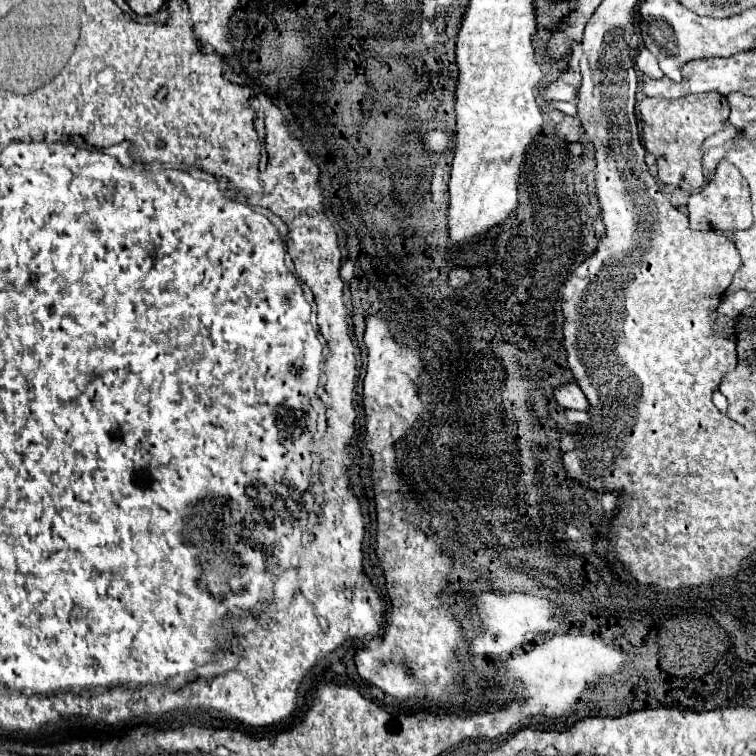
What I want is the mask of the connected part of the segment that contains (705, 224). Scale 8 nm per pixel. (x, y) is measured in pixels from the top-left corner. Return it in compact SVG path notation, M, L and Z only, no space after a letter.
M723 162L719 166L713 182L709 182L705 188L701 188L701 192L695 192L693 198L689 198L687 210L689 210L689 226L693 230L737 232L749 228L753 222L749 186L745 184L745 178L737 172L737 168L733 168L733 164L729 162Z

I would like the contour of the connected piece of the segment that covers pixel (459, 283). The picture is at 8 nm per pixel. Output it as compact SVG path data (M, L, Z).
M453 268L453 270L449 272L449 282L451 282L451 286L455 286L455 288L467 286L469 280L471 280L471 276L469 276L469 272L463 270L463 268Z

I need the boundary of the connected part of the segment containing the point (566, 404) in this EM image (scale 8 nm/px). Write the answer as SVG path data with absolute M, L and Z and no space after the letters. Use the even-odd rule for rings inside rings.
M565 384L559 386L555 390L555 400L563 406L563 408L571 408L571 410L589 410L589 400L585 400L585 394L581 392L581 388L577 384Z

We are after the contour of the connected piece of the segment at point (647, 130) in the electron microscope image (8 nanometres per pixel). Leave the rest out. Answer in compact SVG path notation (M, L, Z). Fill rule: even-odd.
M717 92L689 94L677 100L645 98L639 104L639 110L643 120L643 144L657 158L659 180L663 184L673 184L687 194L689 190L699 190L705 182L703 166L701 166L701 158L703 158L701 146L709 136L725 128L729 120L727 98Z

